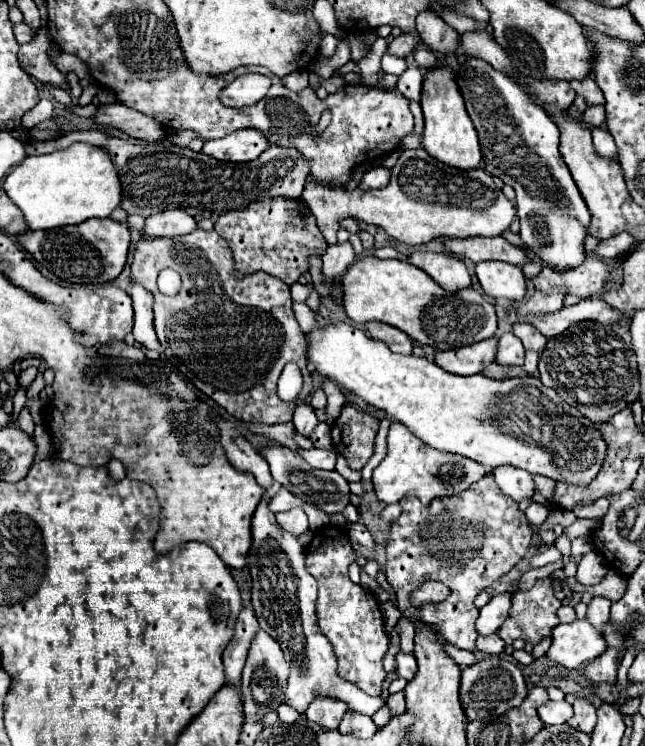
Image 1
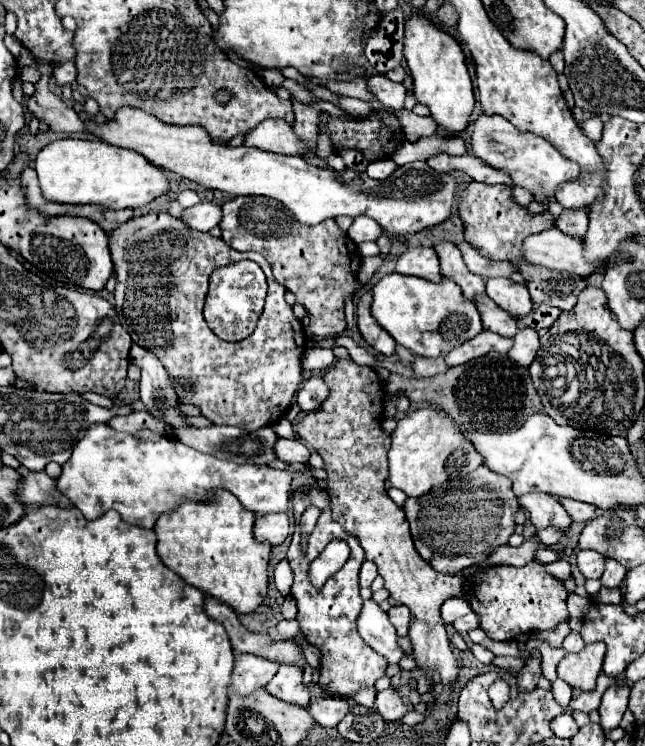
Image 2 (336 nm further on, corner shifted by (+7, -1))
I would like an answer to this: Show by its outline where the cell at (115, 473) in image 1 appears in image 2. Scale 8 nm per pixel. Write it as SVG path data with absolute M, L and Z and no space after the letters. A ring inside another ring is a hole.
M93 424L87 430L85 438L79 440L77 446L73 448L73 456L61 468L63 472L57 480L57 488L83 512L87 520L95 520L103 516L107 510L117 510L125 522L141 528L153 528L161 514L173 512L183 500L201 500L201 502L209 500L215 490L231 492L243 504L243 508L247 508L253 514L285 512L289 486L293 480L293 472L287 470L273 470L269 466L219 460L215 456L201 454L181 444L177 438L167 434L159 434L151 430L139 430L133 434L117 432L109 424Z

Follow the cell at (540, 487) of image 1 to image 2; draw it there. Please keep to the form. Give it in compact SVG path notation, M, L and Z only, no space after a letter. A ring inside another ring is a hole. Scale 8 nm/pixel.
M601 588L593 596L593 600L601 602L601 604L621 604L621 590L619 588Z

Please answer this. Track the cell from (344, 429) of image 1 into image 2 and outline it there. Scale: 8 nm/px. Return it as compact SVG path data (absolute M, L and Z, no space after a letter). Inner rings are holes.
M335 346L333 354L339 360L323 376L331 390L329 398L319 410L309 412L299 420L297 436L323 458L333 520L359 540L365 550L365 560L377 564L377 572L385 580L391 598L411 610L409 638L413 642L419 670L439 670L439 684L451 686L457 680L459 664L453 656L439 608L447 598L461 596L465 578L441 574L417 554L403 508L387 496L385 480L391 436L381 428L385 416L385 382L371 366L355 364L345 348Z

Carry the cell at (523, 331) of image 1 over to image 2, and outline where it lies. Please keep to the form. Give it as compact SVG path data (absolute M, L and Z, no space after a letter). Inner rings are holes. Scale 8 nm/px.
M485 294L479 296L479 300L475 300L477 310L481 314L481 322L485 330L491 330L495 334L513 338L517 334L517 322L505 312L501 310L497 304L493 304Z

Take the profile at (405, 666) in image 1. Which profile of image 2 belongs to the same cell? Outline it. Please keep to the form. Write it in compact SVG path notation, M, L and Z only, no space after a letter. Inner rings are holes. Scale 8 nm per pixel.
M365 600L357 620L359 636L391 664L397 664L405 654L397 644L397 632L389 622L389 616L377 606L375 600Z

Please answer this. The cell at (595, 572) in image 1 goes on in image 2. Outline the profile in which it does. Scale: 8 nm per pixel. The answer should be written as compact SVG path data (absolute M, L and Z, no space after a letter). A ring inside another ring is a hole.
M579 550L577 552L577 566L583 572L585 578L601 578L605 568L605 558L591 550Z

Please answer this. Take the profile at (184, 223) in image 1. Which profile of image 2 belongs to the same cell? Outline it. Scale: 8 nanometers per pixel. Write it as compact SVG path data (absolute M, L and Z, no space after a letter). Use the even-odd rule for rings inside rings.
M199 202L193 208L187 208L181 220L193 230L209 232L221 222L221 206L215 202Z

